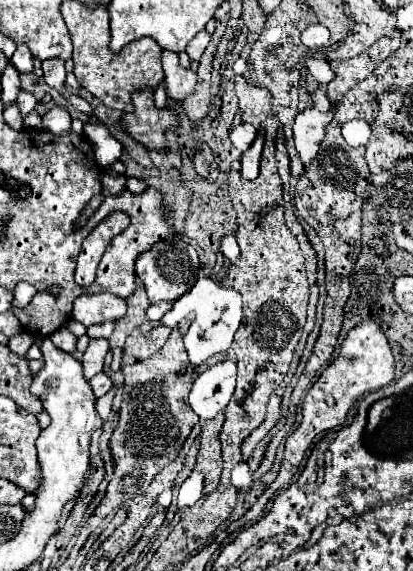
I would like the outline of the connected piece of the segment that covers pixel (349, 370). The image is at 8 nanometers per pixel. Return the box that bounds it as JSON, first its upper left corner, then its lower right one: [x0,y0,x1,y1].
[233,320,395,528]

